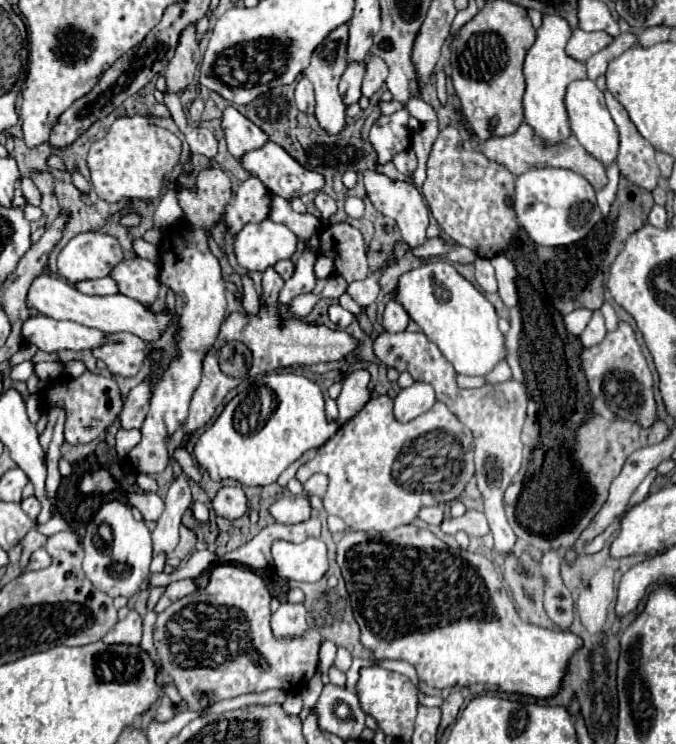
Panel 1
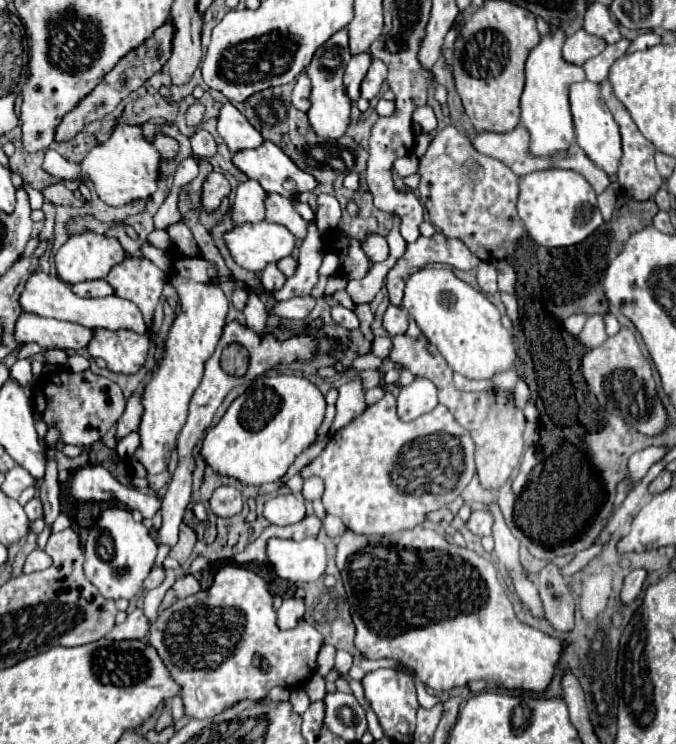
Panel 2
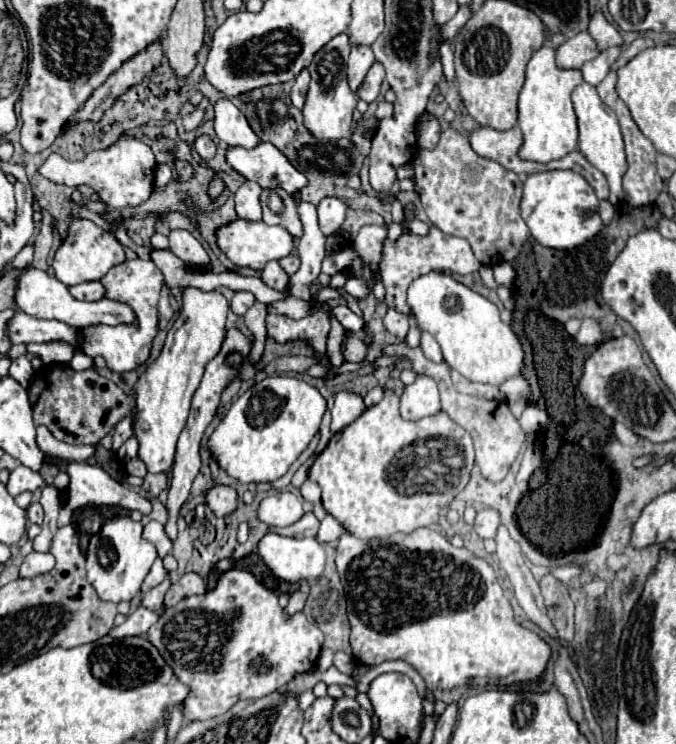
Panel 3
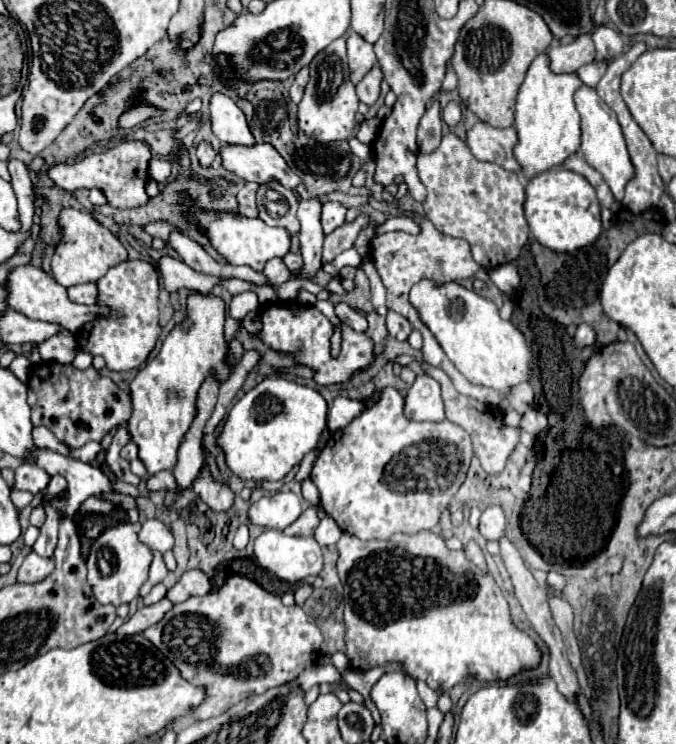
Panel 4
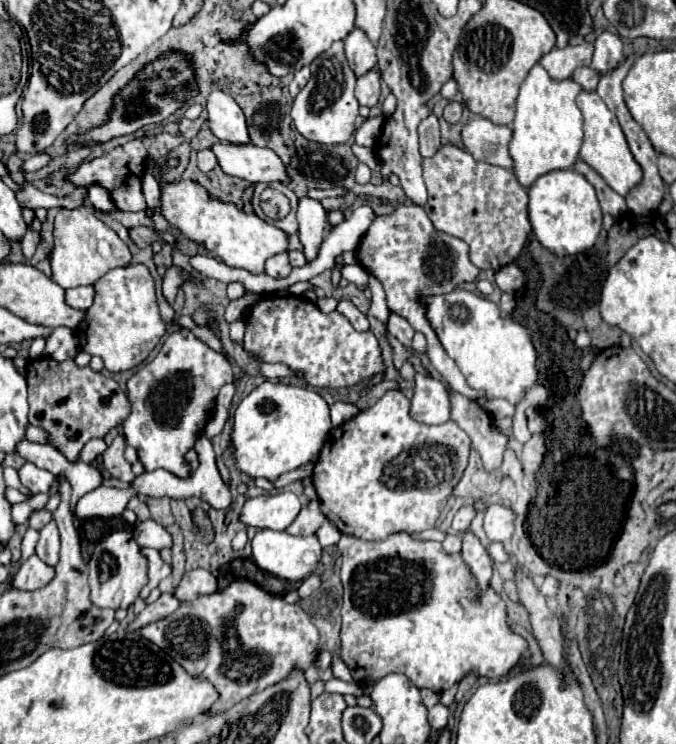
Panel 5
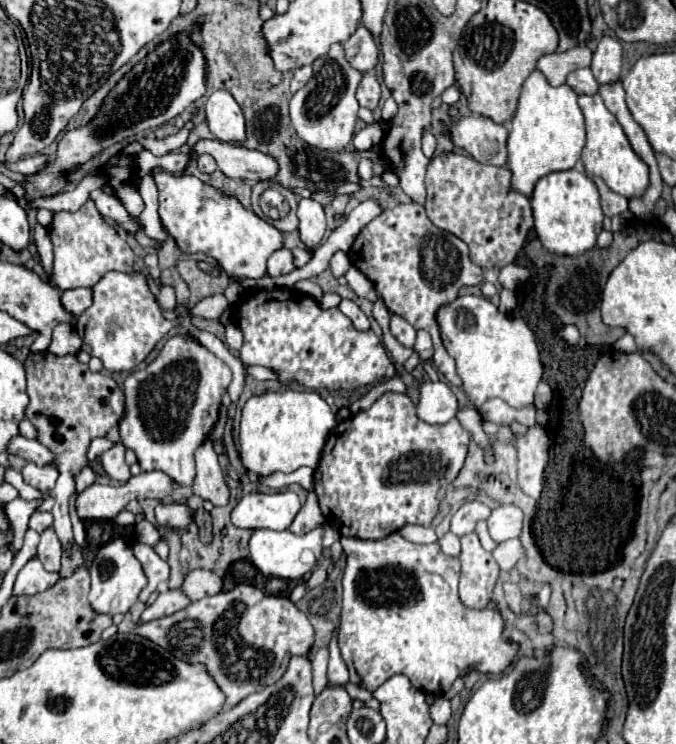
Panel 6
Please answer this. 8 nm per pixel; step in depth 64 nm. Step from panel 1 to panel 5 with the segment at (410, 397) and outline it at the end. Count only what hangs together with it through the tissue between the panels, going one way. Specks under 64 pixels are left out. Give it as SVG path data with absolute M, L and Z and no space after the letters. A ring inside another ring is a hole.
M416 374L414 396L410 400L410 416L424 424L442 424L450 418L448 390L438 378Z

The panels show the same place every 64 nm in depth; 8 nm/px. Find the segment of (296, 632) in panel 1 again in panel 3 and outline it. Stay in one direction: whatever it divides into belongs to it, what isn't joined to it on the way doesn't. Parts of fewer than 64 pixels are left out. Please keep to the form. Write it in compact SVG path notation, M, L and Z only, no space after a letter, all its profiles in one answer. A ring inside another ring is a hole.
M294 592L294 594L290 596L286 608L284 608L284 614L286 614L286 616L294 616L296 612L302 612L304 602L306 602L306 594L302 594L302 592Z

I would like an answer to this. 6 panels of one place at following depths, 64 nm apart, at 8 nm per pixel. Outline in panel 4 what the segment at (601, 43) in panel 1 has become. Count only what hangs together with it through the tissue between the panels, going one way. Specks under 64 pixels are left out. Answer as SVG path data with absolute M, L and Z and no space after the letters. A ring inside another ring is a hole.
M580 34L574 42L558 46L558 48L552 46L548 54L550 54L550 68L556 74L576 72L580 66L596 58L596 50L594 50L594 42L590 34Z

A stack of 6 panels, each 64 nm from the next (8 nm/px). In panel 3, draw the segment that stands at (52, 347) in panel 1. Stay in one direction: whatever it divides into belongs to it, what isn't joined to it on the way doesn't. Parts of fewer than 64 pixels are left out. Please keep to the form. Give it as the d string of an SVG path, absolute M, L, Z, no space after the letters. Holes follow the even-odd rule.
M18 310L8 322L8 336L12 344L30 344L30 342L68 342L70 346L82 344L80 330L60 322L60 320L40 320Z

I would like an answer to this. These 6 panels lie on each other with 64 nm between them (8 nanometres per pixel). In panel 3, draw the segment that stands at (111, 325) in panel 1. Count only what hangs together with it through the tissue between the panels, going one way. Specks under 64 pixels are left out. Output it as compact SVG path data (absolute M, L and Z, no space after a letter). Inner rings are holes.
M26 268L18 280L18 290L16 290L16 304L22 312L34 316L34 318L48 318L48 320L60 320L66 322L78 330L84 330L88 326L96 324L108 324L108 326L120 326L120 324L136 324L136 314L134 310L118 300L110 298L100 298L96 302L86 302L86 300L76 300L70 292L68 286L64 286L58 278L48 276L42 270L36 268Z

